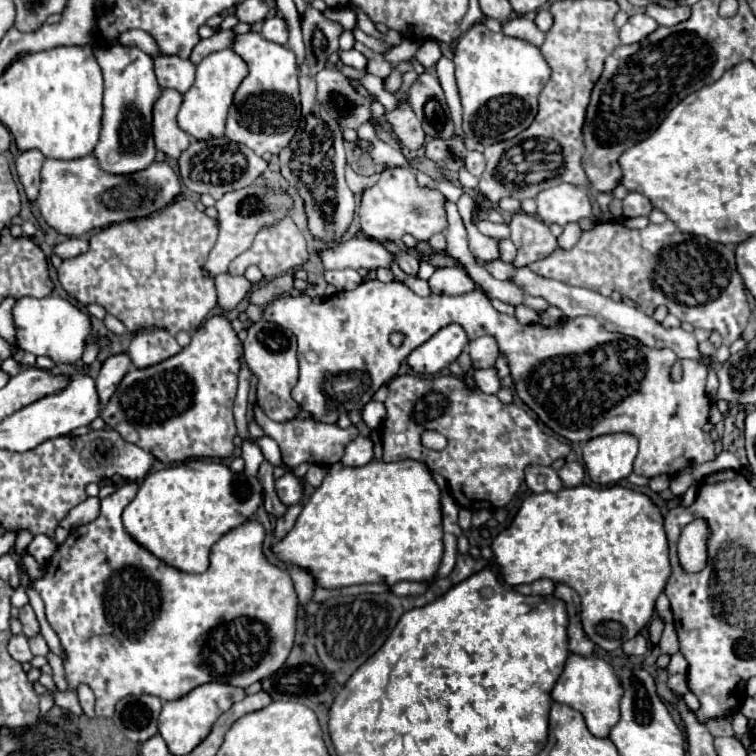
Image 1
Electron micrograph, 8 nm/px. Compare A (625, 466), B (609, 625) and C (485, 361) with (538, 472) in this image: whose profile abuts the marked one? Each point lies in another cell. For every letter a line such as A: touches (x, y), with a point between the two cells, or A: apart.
A: apart
B: touches (548, 491)
C: apart

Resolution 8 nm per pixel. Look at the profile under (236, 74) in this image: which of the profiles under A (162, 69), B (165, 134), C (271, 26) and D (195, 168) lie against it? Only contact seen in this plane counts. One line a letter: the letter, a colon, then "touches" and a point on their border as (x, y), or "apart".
A: touches (194, 80)
B: touches (177, 120)
C: apart
D: touches (208, 138)

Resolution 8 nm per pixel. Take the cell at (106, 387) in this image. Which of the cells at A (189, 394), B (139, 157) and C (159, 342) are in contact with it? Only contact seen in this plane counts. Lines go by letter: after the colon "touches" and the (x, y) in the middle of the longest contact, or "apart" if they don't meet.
A: touches (117, 386)
B: apart
C: touches (130, 358)

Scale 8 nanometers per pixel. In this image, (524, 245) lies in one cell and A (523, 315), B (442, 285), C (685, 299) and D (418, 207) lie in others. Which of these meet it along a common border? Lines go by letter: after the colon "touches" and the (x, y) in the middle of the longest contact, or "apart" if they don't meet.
A: apart
B: apart
C: touches (544, 258)
D: apart

